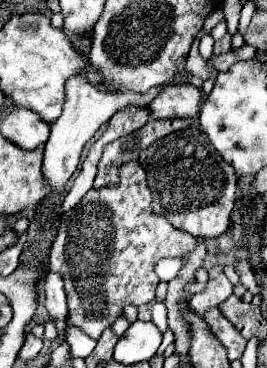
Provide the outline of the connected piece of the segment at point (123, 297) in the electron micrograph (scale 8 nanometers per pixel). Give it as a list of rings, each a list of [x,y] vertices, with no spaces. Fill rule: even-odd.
[[[127,162],[119,168],[119,182],[115,186],[103,186],[89,190],[81,202],[59,218],[59,232],[51,246],[49,270],[55,270],[65,280],[65,292],[69,302],[69,322],[79,326],[91,338],[99,338],[101,332],[123,314],[127,304],[143,306],[155,300],[155,288],[159,284],[153,272],[155,264],[167,256],[185,256],[197,246],[199,238],[177,230],[167,218],[157,216],[151,208],[151,190],[145,180],[145,170],[139,162]]]

